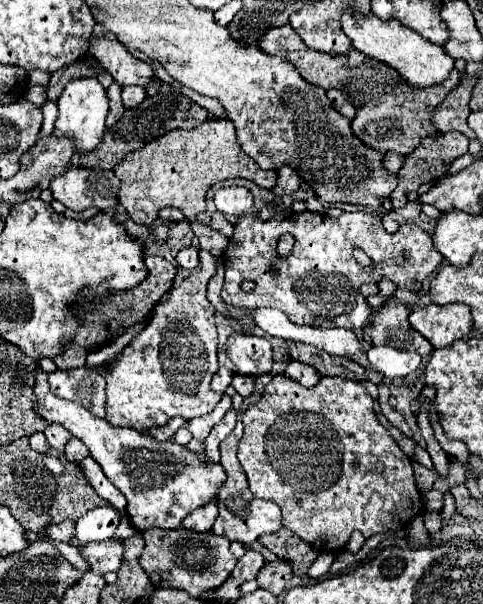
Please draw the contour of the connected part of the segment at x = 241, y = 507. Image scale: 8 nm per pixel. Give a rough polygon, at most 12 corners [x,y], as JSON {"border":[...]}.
{"border":[[238,420],[220,446],[228,480],[212,532],[252,544],[282,528],[278,504],[254,498],[236,450]]}

